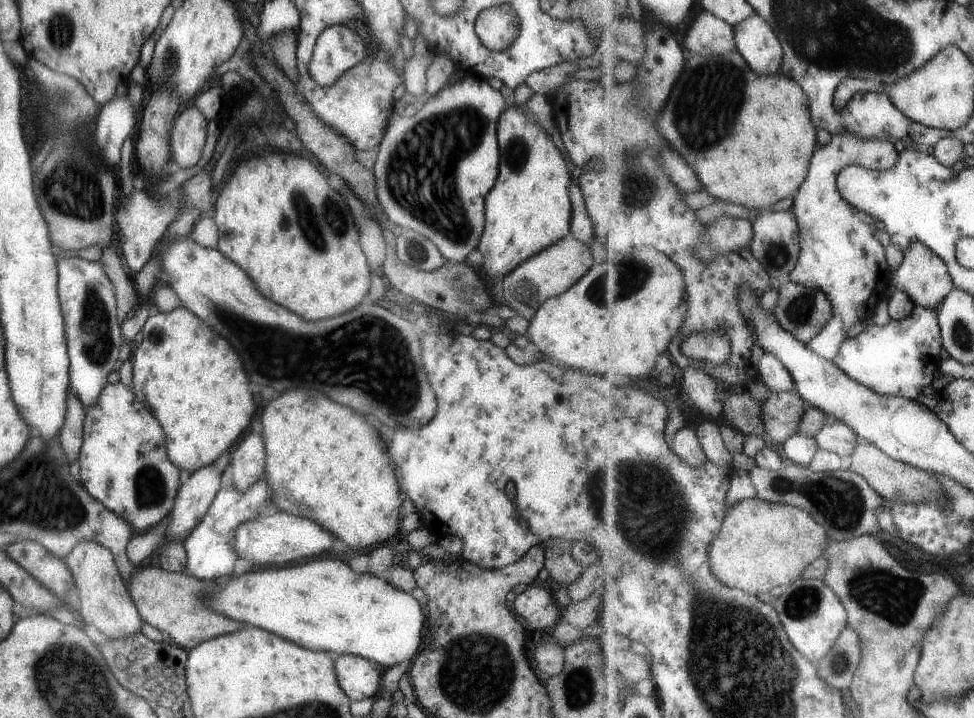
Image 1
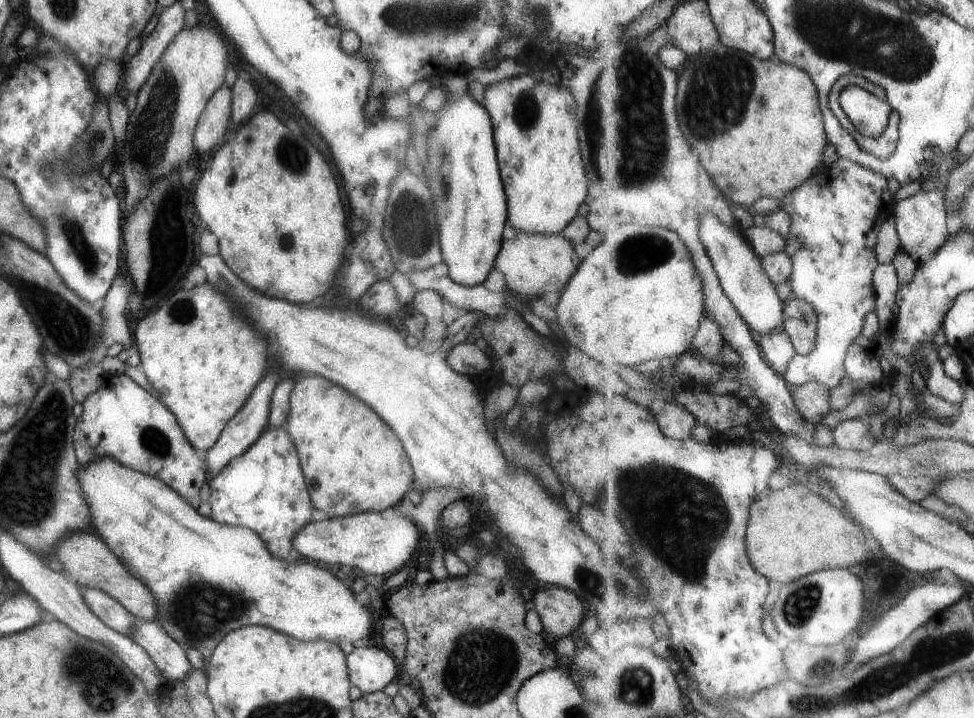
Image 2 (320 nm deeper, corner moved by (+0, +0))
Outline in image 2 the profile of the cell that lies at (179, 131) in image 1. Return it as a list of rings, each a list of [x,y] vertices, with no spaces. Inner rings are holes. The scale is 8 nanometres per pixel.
[[[223,84],[219,86],[207,100],[203,110],[199,112],[191,146],[197,158],[213,150],[219,136],[226,136],[229,130],[229,102],[231,102],[230,89]]]

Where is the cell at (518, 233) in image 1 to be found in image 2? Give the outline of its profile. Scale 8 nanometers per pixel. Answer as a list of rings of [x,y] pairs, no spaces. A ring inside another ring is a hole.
[[[528,73],[486,86],[482,106],[491,120],[501,185],[507,198],[506,220],[516,233],[561,233],[571,218],[582,211],[587,196],[587,176],[580,158],[575,106],[570,92],[560,86],[549,86]]]

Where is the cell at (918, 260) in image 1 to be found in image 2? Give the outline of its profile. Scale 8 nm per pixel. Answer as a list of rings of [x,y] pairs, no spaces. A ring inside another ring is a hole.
[[[939,188],[933,192],[923,190],[914,196],[898,201],[894,217],[898,220],[897,230],[903,250],[918,265],[931,262],[931,258],[936,256],[951,236],[948,227],[947,188]]]

